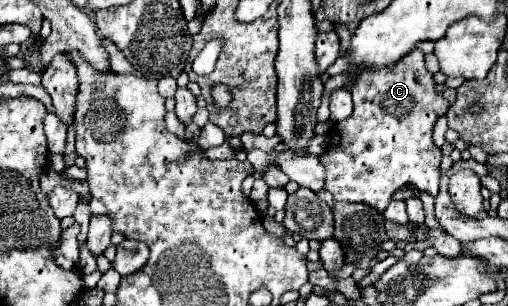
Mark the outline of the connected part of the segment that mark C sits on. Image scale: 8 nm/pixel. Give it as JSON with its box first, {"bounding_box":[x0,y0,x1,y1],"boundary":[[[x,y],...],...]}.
{"bounding_box":[319,50,449,212],"boundary":[[[413,50],[411,54],[403,56],[399,62],[395,62],[389,68],[379,68],[379,70],[367,70],[361,72],[353,86],[353,114],[343,120],[333,124],[331,128],[331,140],[329,146],[323,154],[319,154],[321,164],[325,166],[325,190],[333,194],[335,202],[361,202],[377,212],[385,212],[387,204],[391,202],[391,196],[403,188],[403,186],[415,186],[417,190],[429,190],[433,196],[439,194],[440,183],[440,163],[442,152],[433,144],[431,130],[441,118],[449,102],[435,92],[435,82],[433,76],[425,68],[423,52]]]}

